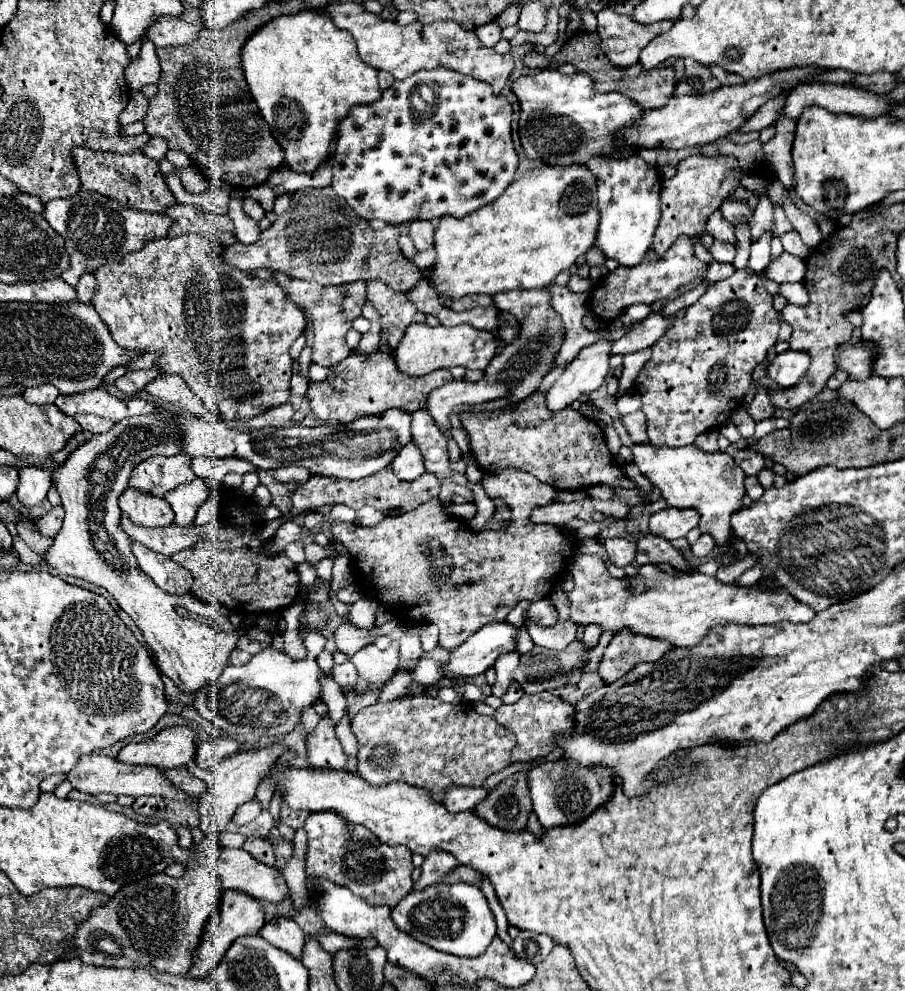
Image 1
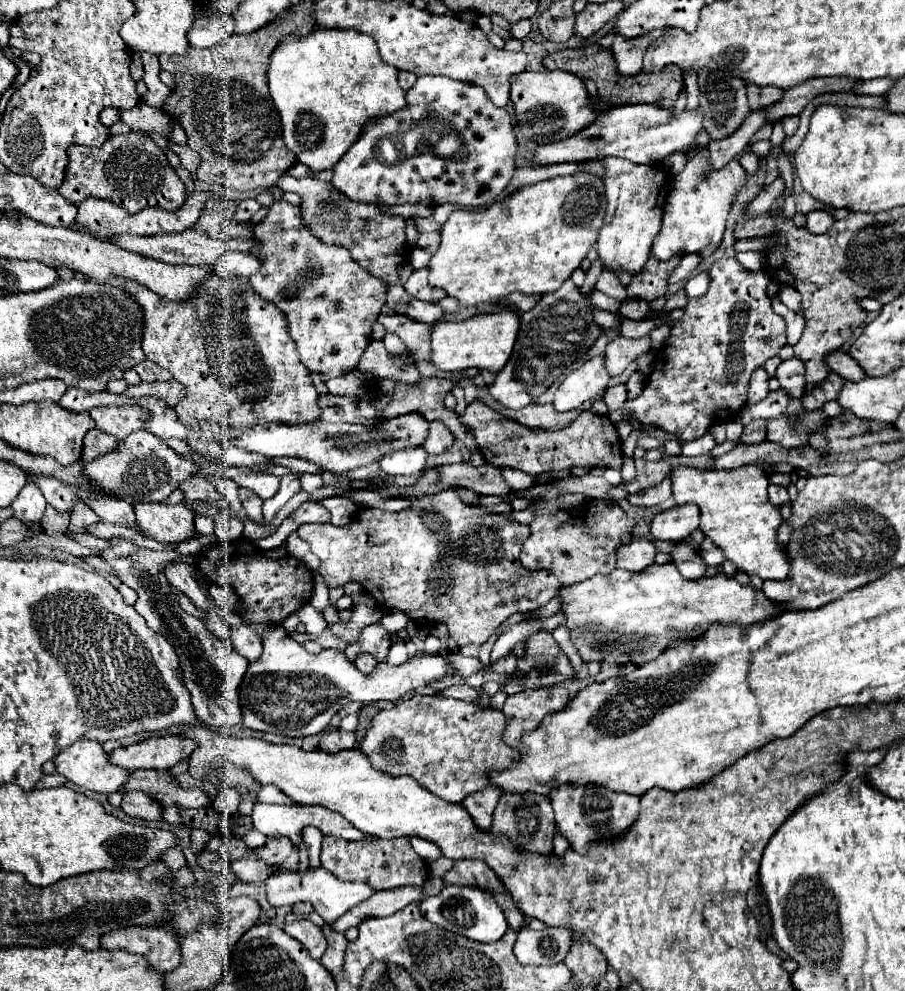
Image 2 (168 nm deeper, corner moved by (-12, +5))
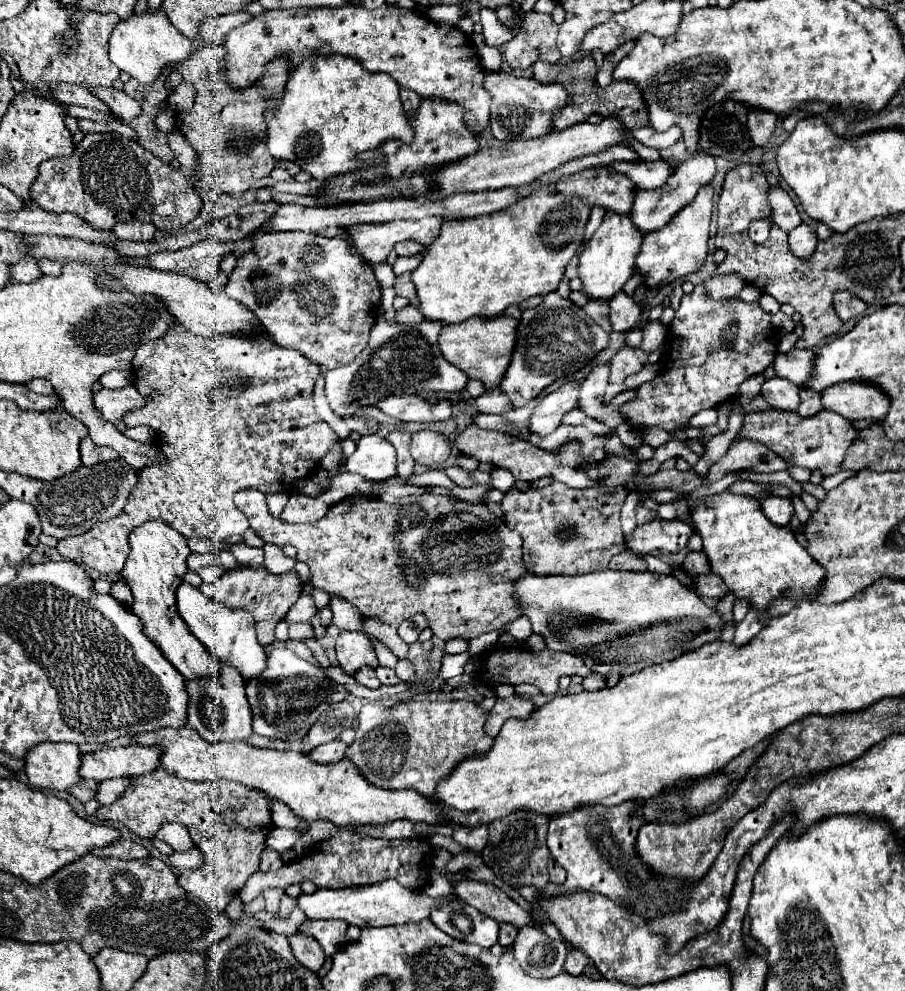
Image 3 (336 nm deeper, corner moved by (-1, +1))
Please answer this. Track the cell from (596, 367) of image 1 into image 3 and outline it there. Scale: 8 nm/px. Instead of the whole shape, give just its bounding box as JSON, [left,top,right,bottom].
[529,381,579,435]

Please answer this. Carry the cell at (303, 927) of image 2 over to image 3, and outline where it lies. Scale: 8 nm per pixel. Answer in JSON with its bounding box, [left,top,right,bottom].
[289,933,325,973]

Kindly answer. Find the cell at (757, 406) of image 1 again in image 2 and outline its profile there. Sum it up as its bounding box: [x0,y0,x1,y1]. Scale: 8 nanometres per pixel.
[740,419,766,445]

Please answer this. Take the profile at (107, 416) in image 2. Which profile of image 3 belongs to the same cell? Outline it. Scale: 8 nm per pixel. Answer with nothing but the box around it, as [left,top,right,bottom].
[57,325,339,575]

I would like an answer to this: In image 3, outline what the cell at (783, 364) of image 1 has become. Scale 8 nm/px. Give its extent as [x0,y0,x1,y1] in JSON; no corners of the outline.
[761,377,799,411]

